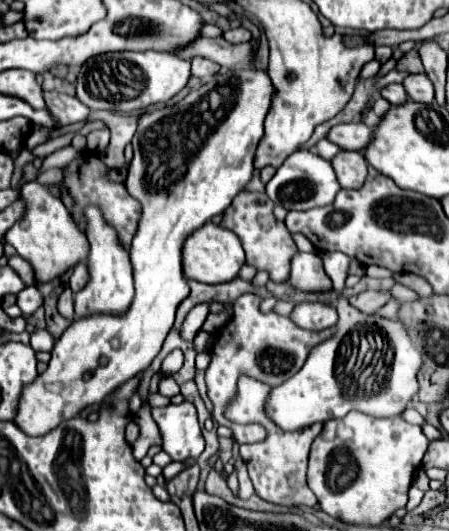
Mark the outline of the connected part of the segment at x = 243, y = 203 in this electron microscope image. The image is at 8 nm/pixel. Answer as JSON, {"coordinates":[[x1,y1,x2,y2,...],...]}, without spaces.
{"coordinates":[[241,190,231,202,231,206,223,212,221,226,239,236,249,266,253,266,255,270,265,270,269,274,269,280,277,284,283,284,289,280,291,260,299,250,289,230,285,228,285,224,273,216,273,202,263,192]]}

